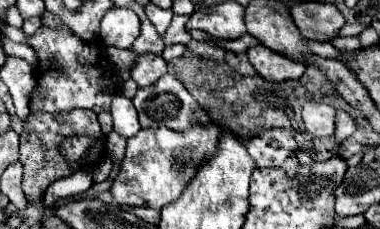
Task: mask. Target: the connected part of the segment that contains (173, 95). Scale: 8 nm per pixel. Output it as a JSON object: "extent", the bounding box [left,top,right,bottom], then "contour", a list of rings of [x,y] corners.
{"extent":[133,75,205,131],"contour":[[[163,75],[155,85],[143,87],[137,91],[133,105],[139,113],[139,123],[141,127],[159,127],[165,125],[173,131],[185,131],[189,129],[193,123],[197,123],[205,111],[195,103],[195,99],[191,97],[191,93],[185,89],[185,85],[181,81],[177,81],[173,75]]]}

